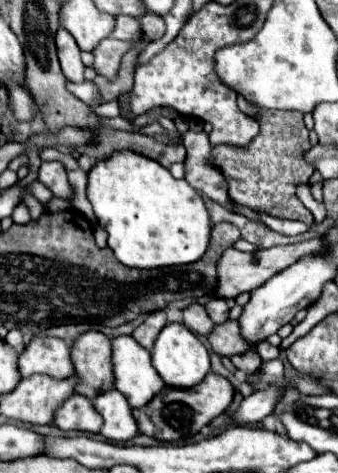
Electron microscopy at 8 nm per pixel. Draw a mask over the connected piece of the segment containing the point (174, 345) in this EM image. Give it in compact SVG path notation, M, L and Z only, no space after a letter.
M167 323L161 333L157 335L157 341L151 349L151 363L169 387L179 387L179 389L189 389L195 387L197 383L203 381L203 377L211 371L209 363L209 353L205 345L191 333L183 323Z

